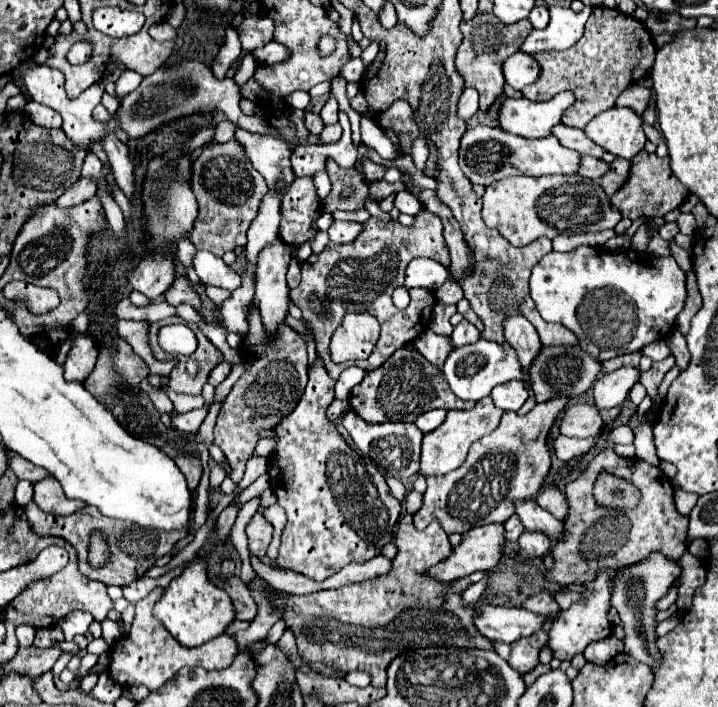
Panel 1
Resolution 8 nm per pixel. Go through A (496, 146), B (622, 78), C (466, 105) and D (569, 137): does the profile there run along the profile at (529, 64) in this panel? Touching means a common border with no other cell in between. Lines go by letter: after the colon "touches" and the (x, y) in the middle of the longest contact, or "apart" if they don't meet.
A: apart
B: touches (539, 72)
C: apart
D: apart

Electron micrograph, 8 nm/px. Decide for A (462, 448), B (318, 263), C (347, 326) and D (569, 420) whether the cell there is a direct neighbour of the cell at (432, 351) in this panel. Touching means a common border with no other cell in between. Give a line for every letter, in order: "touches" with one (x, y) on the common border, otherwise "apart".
A: apart
B: touches (419, 334)
C: apart
D: apart

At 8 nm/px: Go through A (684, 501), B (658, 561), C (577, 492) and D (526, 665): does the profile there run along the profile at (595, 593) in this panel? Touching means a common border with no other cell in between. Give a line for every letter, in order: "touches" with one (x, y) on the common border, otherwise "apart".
A: apart
B: touches (611, 588)
C: touches (597, 572)
D: touches (547, 638)

